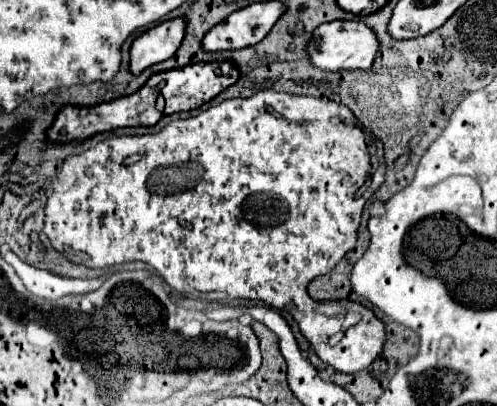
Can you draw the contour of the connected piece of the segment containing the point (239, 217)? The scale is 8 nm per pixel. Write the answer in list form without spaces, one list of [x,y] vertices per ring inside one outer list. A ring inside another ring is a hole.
[[[263,90],[261,94],[253,94],[251,98],[223,100],[221,104],[211,106],[209,110],[203,110],[197,116],[191,116],[185,120],[173,120],[161,132],[143,134],[143,136],[113,136],[81,154],[69,156],[63,162],[63,168],[57,174],[57,180],[53,182],[53,192],[49,194],[49,200],[45,206],[45,234],[49,236],[51,244],[61,254],[65,254],[71,262],[85,264],[89,268],[105,268],[113,264],[141,260],[151,264],[165,278],[165,282],[179,292],[189,286],[197,292],[227,292],[229,298],[261,300],[273,308],[291,306],[295,320],[301,328],[301,334],[313,344],[315,354],[325,364],[333,366],[335,370],[353,374],[367,368],[381,354],[381,348],[385,342],[385,324],[369,308],[359,304],[355,312],[359,314],[361,320],[349,328],[343,328],[343,314],[325,316],[323,312],[319,312],[319,302],[311,300],[311,296],[307,294],[307,284],[315,276],[329,272],[355,246],[357,228],[361,222],[361,210],[365,206],[365,202],[359,200],[355,194],[363,186],[367,174],[369,174],[367,136],[363,128],[357,124],[357,118],[353,116],[349,108],[345,108],[343,104],[319,100],[313,96],[293,96],[285,92]]]

